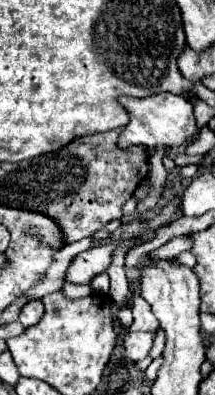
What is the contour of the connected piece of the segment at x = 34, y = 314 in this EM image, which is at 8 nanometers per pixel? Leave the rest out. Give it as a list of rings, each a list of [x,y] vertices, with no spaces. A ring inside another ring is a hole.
[[[41,300],[27,302],[27,306],[21,308],[21,312],[19,312],[19,322],[21,322],[25,328],[37,324],[41,318],[43,318],[43,302],[41,302]]]

